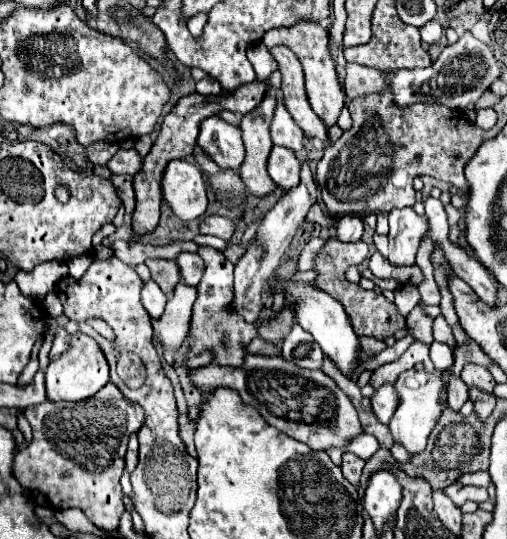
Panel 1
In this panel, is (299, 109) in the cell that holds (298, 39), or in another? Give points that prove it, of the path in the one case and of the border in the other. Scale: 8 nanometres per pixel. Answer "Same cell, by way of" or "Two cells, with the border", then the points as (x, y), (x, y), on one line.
Two cells, with the border (269, 49), (277, 45), (284, 45), (296, 54), (304, 71), (308, 102), (315, 115), (327, 127)

